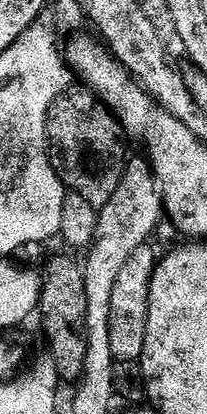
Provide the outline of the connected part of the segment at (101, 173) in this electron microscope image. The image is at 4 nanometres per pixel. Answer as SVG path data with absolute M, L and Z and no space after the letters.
M71 86L61 92L52 102L50 113L46 119L46 143L50 149L50 165L62 179L62 185L71 193L81 196L90 202L94 208L101 210L104 205L116 194L116 186L120 186L122 175L126 173L126 140L122 137L123 125L117 116L110 111L109 105L102 100L89 87Z

